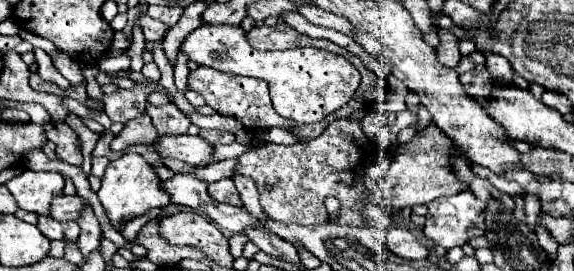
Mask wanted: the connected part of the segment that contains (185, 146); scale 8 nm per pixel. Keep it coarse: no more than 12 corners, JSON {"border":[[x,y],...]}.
{"border":[[159,136],[159,158],[211,164],[213,146],[201,136]]}

